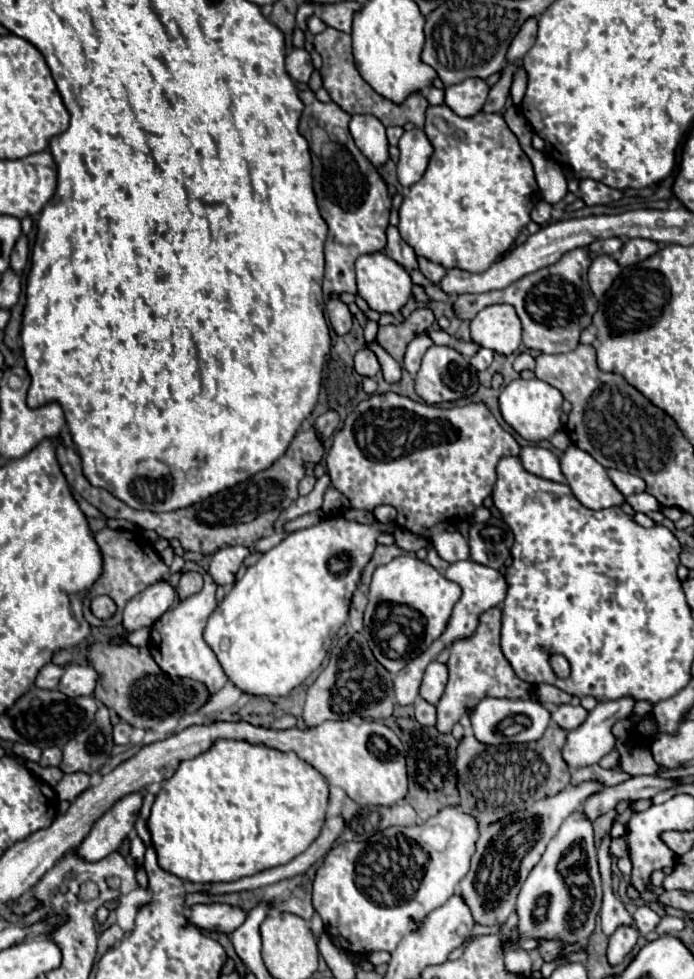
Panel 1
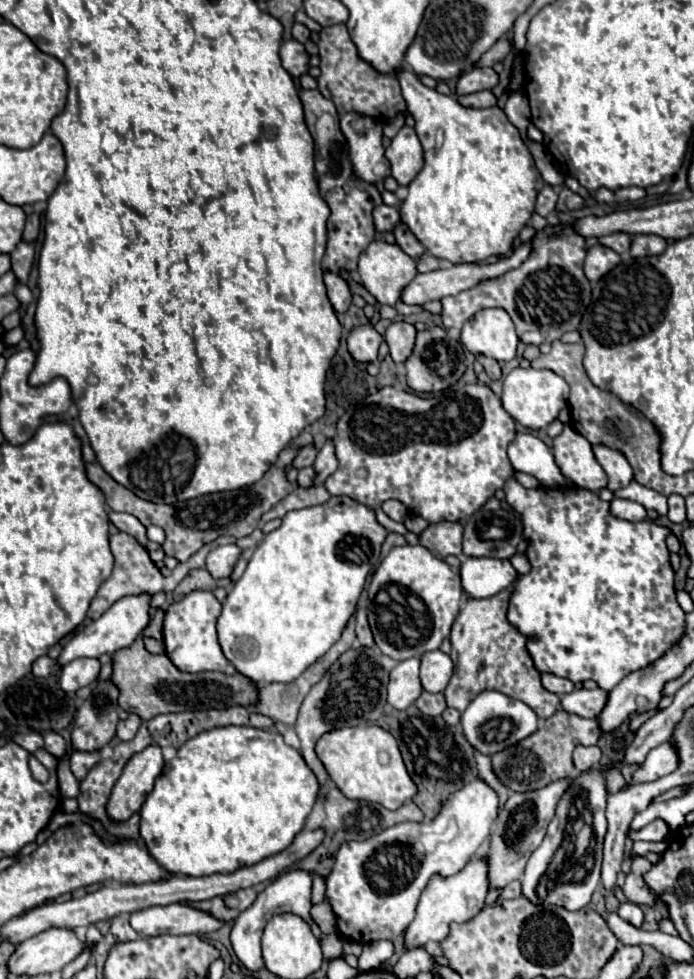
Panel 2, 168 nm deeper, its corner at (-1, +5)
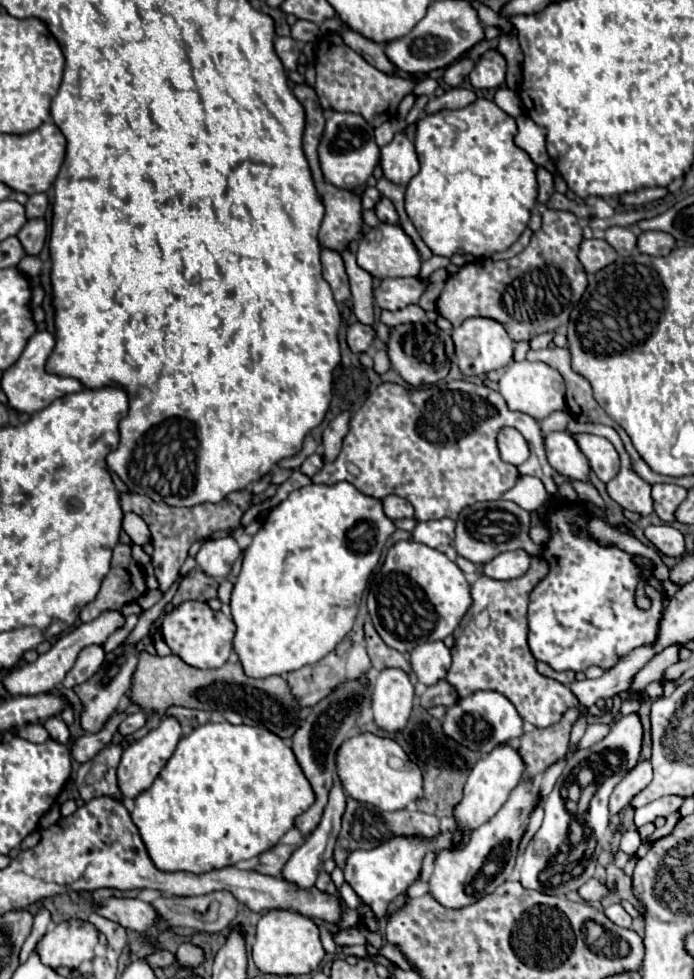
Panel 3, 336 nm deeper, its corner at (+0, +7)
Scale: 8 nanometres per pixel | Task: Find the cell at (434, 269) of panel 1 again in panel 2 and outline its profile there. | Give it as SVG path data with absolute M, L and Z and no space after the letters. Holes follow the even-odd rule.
M401 222L397 228L395 228L395 238L397 238L397 244L401 246L401 250L405 254L409 254L413 260L419 260L423 254L425 254L425 248L421 246L421 242L409 232L409 228Z

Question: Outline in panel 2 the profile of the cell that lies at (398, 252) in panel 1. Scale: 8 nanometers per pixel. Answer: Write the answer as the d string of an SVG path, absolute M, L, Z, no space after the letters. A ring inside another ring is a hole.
M381 204L373 210L373 218L375 218L375 228L379 232L393 232L395 226L401 222L397 208L385 206L385 204Z

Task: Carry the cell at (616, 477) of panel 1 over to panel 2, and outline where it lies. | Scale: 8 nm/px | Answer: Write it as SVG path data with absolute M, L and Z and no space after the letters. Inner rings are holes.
M595 448L593 452L597 462L603 466L603 470L609 476L609 484L607 484L609 490L625 488L633 480L633 468L625 460L625 456L621 456L619 452L613 452L611 448Z

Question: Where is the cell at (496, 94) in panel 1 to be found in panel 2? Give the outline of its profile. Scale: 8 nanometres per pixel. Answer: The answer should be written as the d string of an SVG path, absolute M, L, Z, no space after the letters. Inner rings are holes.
M481 90L481 92L469 94L469 96L461 96L457 100L469 108L491 108L497 104L497 98L491 90Z

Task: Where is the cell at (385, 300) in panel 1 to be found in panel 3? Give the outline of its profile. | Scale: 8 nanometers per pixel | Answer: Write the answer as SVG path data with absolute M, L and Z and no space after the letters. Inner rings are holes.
M380 222L376 228L370 228L360 238L358 250L356 250L358 266L368 270L374 278L398 278L398 276L418 276L420 272L420 252L416 250L412 238L402 230L400 224L388 224Z

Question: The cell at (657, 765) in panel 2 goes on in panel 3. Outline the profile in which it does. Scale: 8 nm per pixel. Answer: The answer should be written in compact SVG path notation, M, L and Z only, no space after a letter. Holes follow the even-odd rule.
M638 762L636 770L630 770L622 782L614 788L608 808L610 808L610 818L616 820L624 814L624 810L630 806L632 798L644 790L648 786L648 782L652 782L652 764L650 762Z

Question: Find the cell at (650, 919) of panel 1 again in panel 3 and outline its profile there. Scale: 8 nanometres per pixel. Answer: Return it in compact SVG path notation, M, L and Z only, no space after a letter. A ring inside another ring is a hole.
M620 904L608 906L608 908L604 910L604 914L606 914L614 924L618 924L618 926L622 926L622 928L630 928L632 918L630 918L630 914L628 914Z

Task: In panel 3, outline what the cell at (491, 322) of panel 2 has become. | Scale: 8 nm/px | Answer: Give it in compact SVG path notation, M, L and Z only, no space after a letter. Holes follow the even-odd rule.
M468 318L452 332L456 362L464 376L480 376L490 370L506 368L512 362L512 346L514 342L508 338L504 326L500 322L492 322L490 318Z

